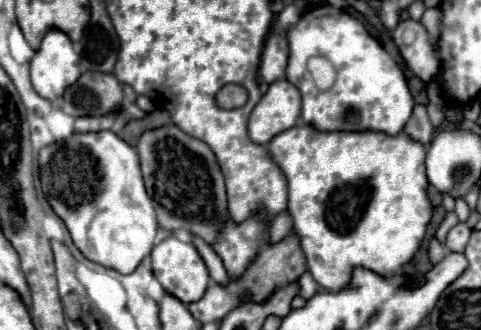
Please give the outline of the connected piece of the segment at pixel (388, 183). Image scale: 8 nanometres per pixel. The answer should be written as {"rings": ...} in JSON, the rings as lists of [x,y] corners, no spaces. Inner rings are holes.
{"rings":[[[304,125],[276,135],[268,143],[268,153],[286,175],[292,235],[300,239],[308,271],[320,287],[328,291],[342,289],[350,281],[354,267],[366,267],[380,275],[394,275],[400,265],[414,257],[432,217],[424,169],[424,145],[412,141],[406,133],[396,137],[388,137],[384,133],[346,131],[316,133],[312,127]]]}

